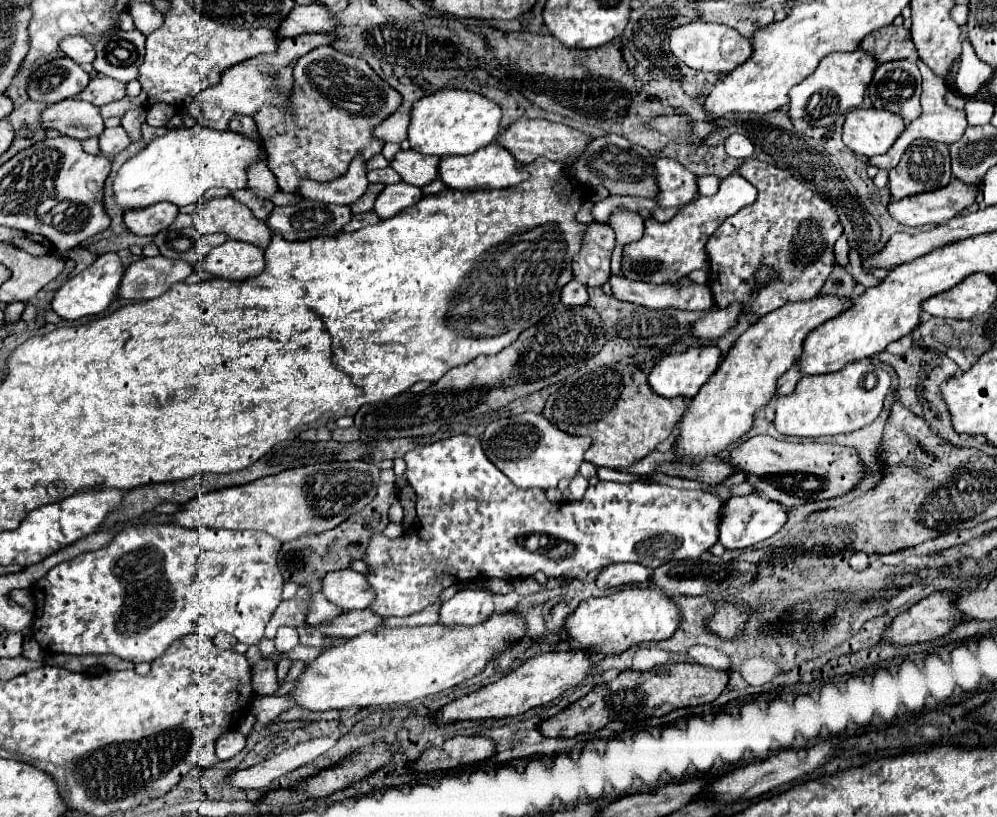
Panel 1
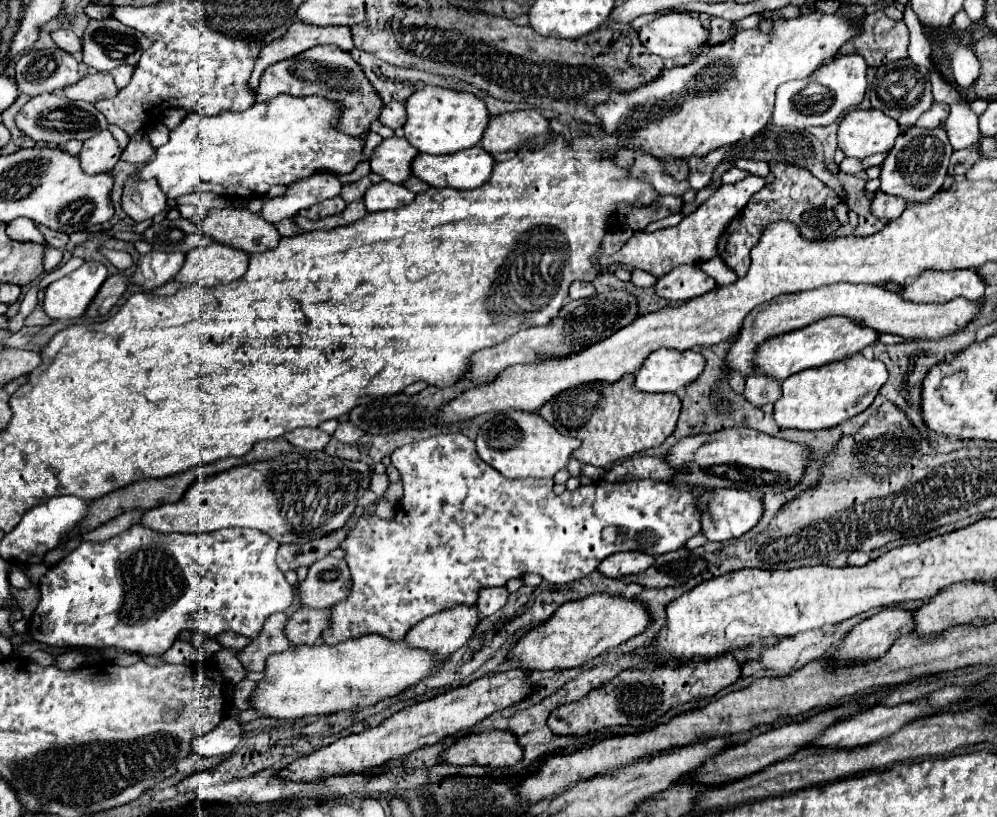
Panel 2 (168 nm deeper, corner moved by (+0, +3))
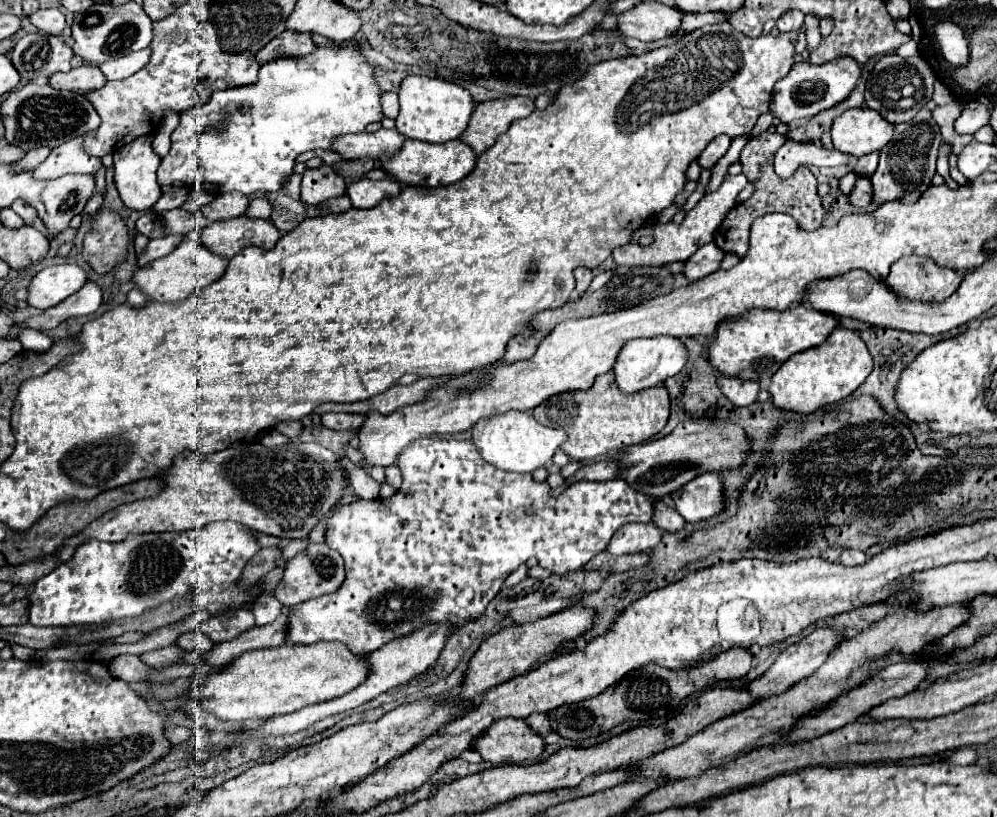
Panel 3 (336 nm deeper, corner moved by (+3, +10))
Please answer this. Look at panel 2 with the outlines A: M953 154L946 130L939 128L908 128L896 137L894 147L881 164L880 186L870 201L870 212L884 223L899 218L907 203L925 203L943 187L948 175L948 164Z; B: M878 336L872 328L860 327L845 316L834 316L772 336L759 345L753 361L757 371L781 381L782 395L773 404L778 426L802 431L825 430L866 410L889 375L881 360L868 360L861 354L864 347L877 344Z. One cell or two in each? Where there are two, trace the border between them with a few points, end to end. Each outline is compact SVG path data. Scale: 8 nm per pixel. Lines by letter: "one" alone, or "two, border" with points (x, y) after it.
A: two, border (879, 189), (890, 195), (898, 196), (906, 203)
B: two, border (860, 352), (858, 351), (855, 354), (848, 355), (824, 366), (808, 367), (781, 381)

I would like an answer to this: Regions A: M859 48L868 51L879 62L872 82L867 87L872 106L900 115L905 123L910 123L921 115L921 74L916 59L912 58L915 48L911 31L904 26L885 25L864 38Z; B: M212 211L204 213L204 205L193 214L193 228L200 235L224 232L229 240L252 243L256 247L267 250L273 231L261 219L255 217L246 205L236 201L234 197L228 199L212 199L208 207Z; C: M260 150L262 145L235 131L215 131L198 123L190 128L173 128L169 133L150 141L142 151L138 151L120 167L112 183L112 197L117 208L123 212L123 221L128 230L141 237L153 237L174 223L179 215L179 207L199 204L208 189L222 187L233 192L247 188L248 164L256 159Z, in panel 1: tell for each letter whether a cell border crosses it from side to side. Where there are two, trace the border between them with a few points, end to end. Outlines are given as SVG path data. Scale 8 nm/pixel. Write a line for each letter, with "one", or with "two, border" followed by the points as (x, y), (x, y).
A: two, border (911, 58), (894, 59), (879, 63)
B: one
C: two, border (178, 207), (172, 202), (161, 200), (145, 207), (125, 210), (123, 212)

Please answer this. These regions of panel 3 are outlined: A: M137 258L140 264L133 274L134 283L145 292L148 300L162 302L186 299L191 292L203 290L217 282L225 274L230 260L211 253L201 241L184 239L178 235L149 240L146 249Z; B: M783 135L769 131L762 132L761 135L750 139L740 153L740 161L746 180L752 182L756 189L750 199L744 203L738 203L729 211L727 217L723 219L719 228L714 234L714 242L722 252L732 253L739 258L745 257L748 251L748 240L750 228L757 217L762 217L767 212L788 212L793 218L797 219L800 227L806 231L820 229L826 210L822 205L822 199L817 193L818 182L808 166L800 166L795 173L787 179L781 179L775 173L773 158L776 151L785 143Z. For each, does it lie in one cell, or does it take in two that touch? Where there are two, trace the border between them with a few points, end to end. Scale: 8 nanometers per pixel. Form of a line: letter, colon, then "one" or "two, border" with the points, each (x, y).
A: two, border (184, 240), (164, 256), (152, 259), (143, 265), (139, 264)
B: one

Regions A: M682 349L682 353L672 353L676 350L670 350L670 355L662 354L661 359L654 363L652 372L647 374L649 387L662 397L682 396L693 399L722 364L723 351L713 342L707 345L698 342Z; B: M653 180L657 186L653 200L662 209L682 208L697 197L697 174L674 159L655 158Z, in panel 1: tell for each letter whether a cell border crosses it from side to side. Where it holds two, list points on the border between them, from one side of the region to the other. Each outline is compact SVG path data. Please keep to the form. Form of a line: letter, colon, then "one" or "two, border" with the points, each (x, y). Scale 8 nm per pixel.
A: one
B: one

